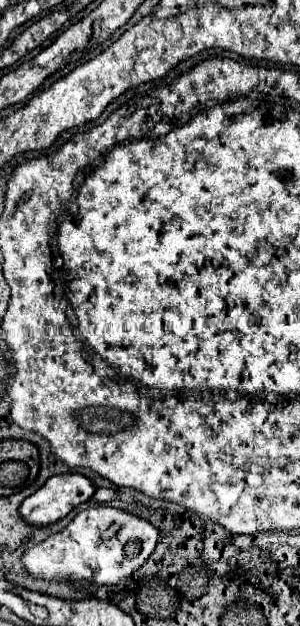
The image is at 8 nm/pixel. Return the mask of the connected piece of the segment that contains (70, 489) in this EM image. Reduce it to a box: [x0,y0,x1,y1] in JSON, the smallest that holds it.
[20,473,96,525]

